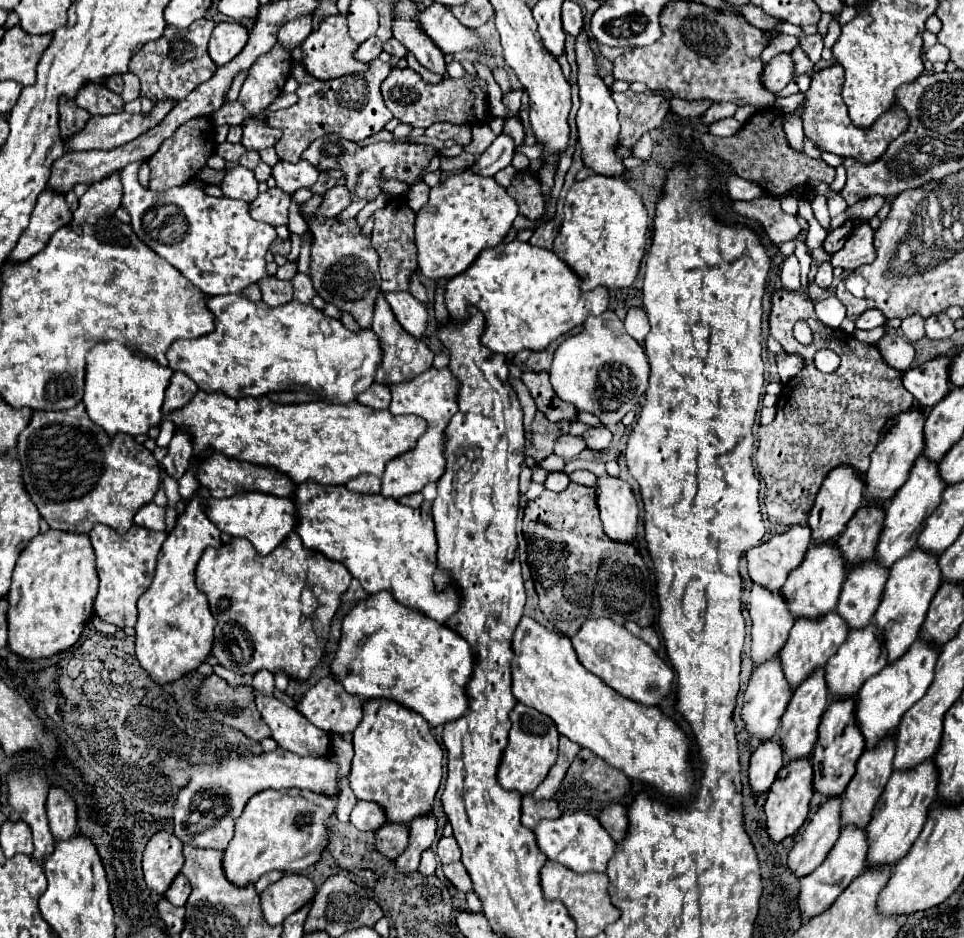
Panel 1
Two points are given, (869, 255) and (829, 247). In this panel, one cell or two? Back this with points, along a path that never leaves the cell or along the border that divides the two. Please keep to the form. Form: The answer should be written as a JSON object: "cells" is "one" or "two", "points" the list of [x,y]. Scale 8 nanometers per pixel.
{"cells":"two","points":[[832,256],[846,244],[846,239],[848,239],[848,235],[850,235],[850,231],[858,222],[858,219]]}

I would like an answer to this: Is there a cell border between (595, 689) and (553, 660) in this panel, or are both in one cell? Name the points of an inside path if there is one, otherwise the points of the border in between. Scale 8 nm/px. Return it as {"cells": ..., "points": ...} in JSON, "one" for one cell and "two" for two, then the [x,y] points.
{"cells":"one","points":[[572,674]]}

